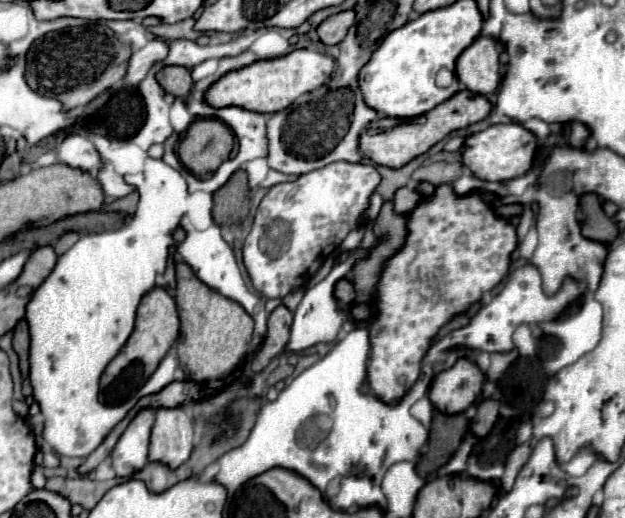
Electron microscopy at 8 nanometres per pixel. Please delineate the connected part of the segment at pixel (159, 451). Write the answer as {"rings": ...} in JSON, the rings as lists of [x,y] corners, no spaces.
{"rings":[[[160,407],[156,413],[156,423],[152,427],[150,439],[150,461],[166,463],[170,469],[180,467],[192,451],[194,439],[194,421],[182,409],[164,409]]]}

